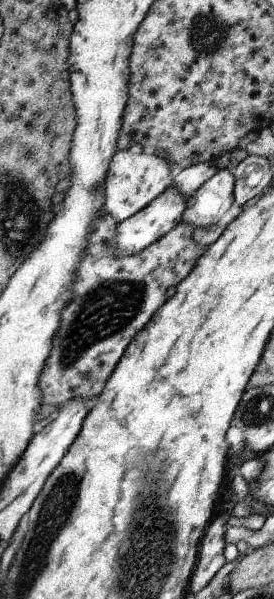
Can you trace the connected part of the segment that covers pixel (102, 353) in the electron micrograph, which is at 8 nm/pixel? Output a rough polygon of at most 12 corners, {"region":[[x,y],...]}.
{"region":[[102,206],[61,315],[45,403],[95,399],[208,250],[181,221],[117,255]]}

